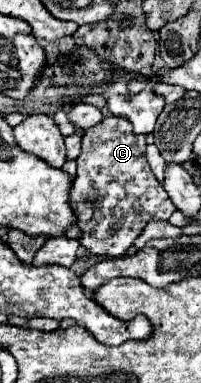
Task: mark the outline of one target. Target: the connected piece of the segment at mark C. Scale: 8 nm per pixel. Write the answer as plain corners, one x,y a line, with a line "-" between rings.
110,114
102,118
102,122
94,126
94,130
86,130
82,138
82,152
76,158
76,162
78,162
78,172
70,190
70,202
78,214
78,226
82,230
80,242
92,254
112,256
112,258
124,256
126,250
134,244
138,234
144,230
144,226
152,218
168,220
172,212
176,210
170,196
166,194
162,184
156,180
152,168
146,162
146,136
136,136
126,118

